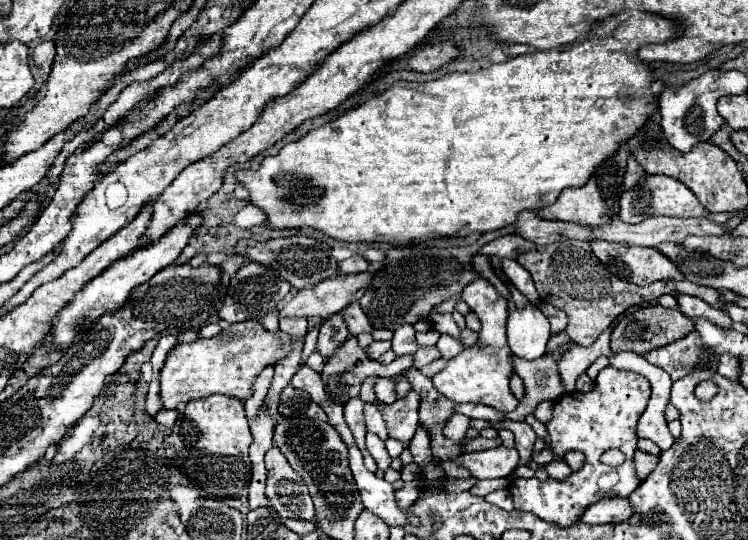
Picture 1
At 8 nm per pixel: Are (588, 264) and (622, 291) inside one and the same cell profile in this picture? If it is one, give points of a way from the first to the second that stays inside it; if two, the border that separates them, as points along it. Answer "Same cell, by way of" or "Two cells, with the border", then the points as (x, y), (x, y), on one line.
Same cell, by way of (607, 286)

